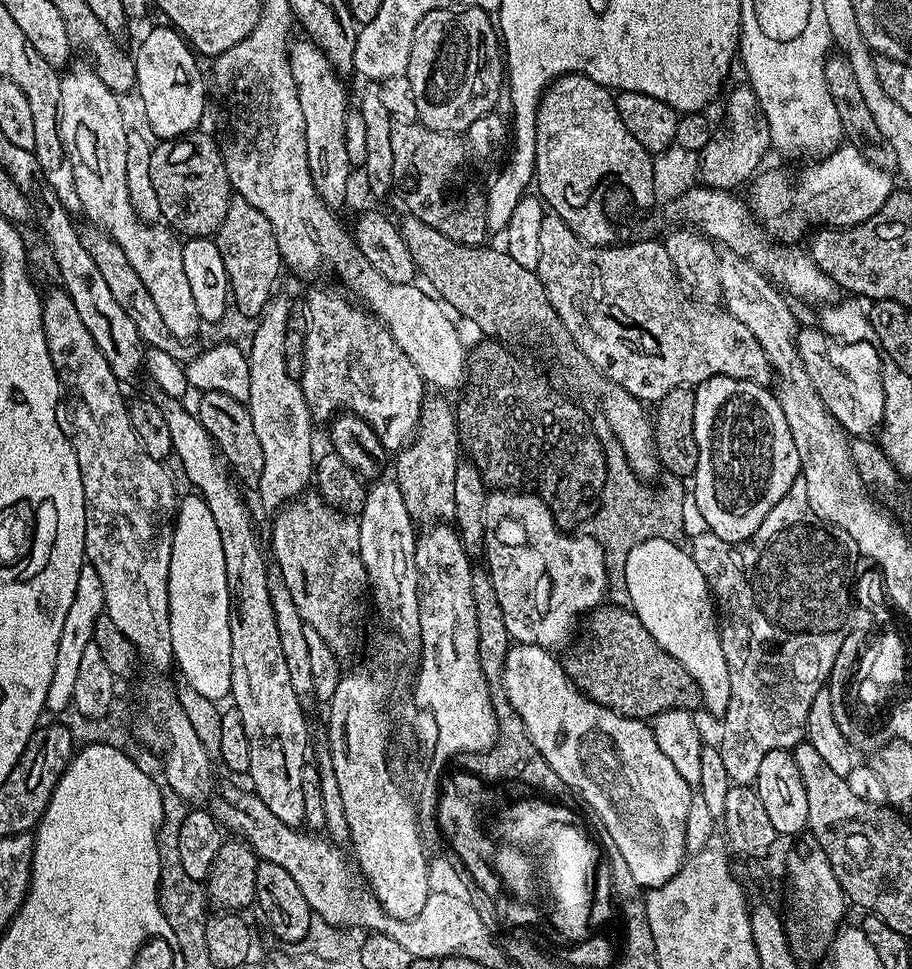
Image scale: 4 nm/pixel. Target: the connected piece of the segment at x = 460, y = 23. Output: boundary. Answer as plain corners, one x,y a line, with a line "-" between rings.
439,8
414,30
407,78
413,86
419,123
449,134
467,133
478,118
497,107
506,84
506,64
493,17
481,8

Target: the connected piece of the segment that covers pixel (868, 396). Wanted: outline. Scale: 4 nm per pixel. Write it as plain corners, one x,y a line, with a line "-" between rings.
816,326
801,327
794,343
804,362
804,369
810,374
822,398
824,408
839,421
841,429
854,438
871,437
884,420
881,349
872,342
864,344
863,339
845,342

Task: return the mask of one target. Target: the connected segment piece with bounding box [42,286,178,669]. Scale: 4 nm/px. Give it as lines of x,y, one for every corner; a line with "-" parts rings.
55,287
50,289
49,292
45,291
42,296
44,301
44,333
50,350
50,358
54,362
56,373
59,374
62,385
62,408
66,413
66,423
63,425
63,429
68,435
68,441
72,443
72,449
78,458
78,470
82,474
82,490
84,491
86,510
88,511
84,554
91,568
98,570
98,578
102,578
106,615
112,619
114,626
118,626
118,630
122,630
122,634
126,634
126,638
130,638
133,649
139,655
140,652
144,655
146,663
153,664
156,668
169,667
171,669
174,661
172,658
172,643
170,642
170,590
168,589
168,583
170,582
172,530
176,527
176,510
178,507
176,484
172,481
171,474
164,469
165,465
159,460
150,458
150,454
146,454
146,450
130,422
130,414
128,413
130,404
127,399
124,401
124,392
120,389
123,388
121,380
114,374
114,370
110,370
110,362
106,362
106,354
102,354
102,350
98,348
98,342
94,342
94,338
90,336
90,330
86,330
86,326
82,324
82,317
78,314
74,302
70,300
70,294
64,292
63,287

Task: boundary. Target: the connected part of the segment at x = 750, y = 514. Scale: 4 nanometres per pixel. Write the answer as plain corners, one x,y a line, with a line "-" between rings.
715,376
695,385
694,391
694,438
698,442
694,481
696,508
704,519
703,527
731,544
750,540
758,526
762,526
766,514
782,502
790,486
801,475
800,455
786,422
786,414
782,414
775,391
752,380

